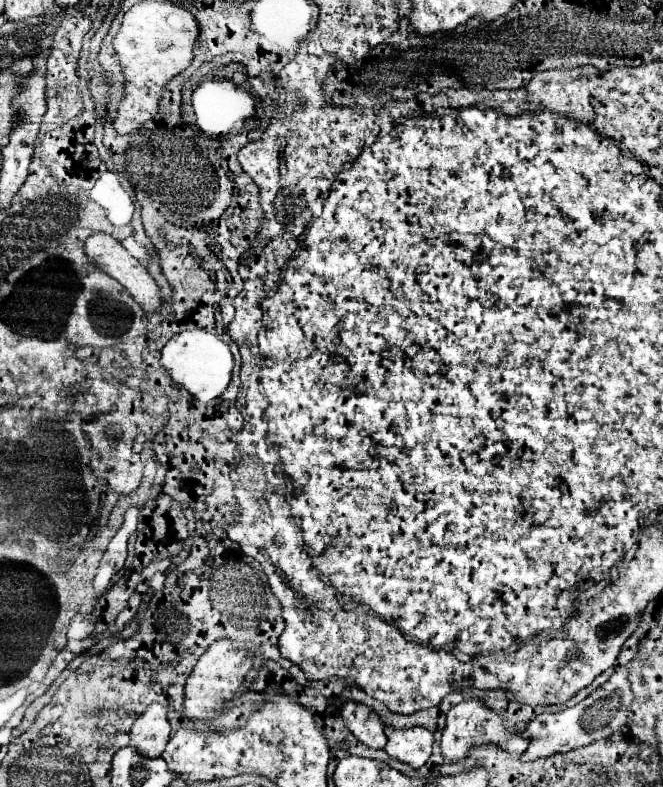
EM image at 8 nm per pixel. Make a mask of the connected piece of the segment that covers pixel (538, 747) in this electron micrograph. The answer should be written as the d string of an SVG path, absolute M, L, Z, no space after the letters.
M620 667L604 685L600 685L592 695L588 695L584 701L580 701L574 707L562 709L560 713L542 713L534 721L528 723L524 735L530 737L530 745L524 751L524 761L534 761L538 757L550 757L554 753L566 753L570 749L588 745L592 741L604 739L612 735L616 729L626 725L628 721L628 709L634 701L634 695L630 691L628 681L628 667Z

